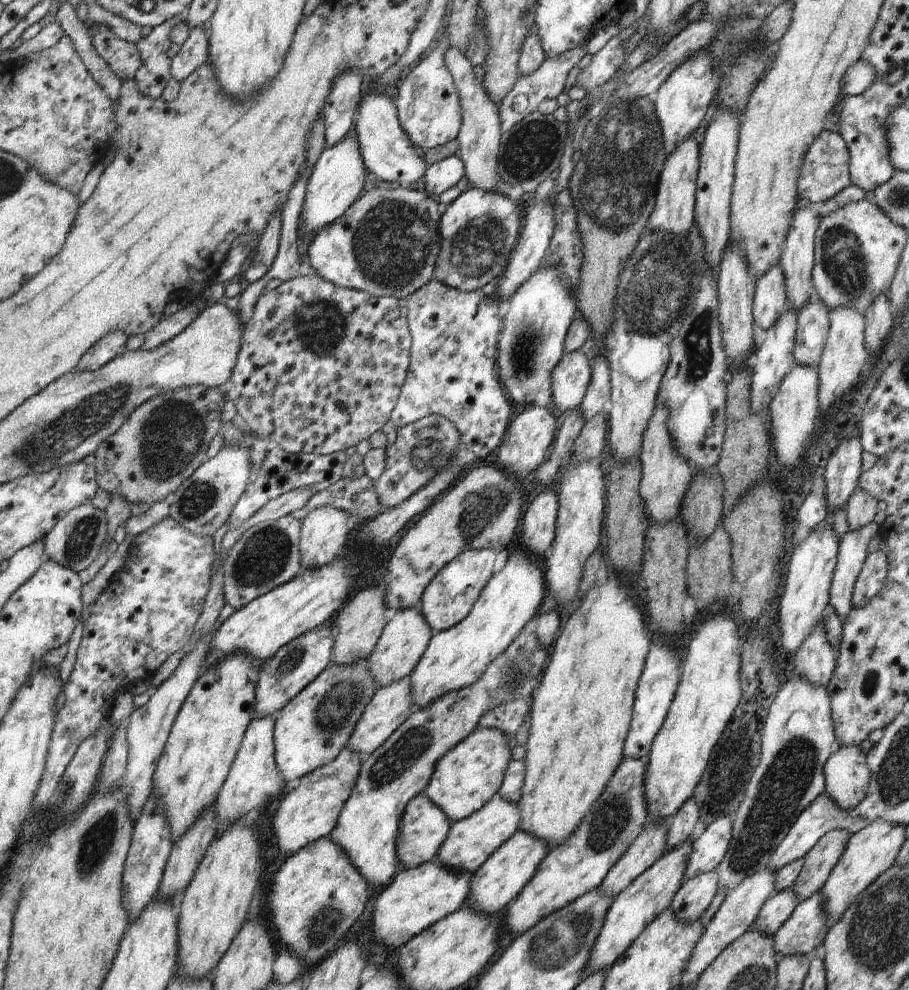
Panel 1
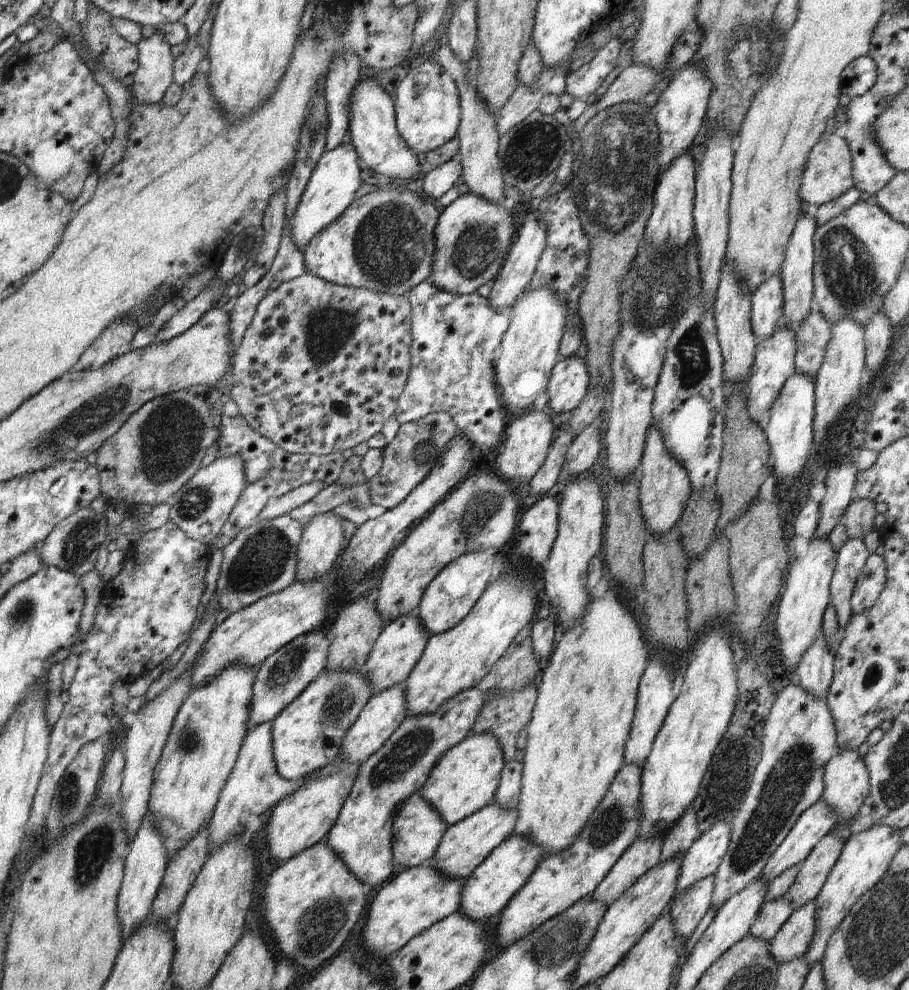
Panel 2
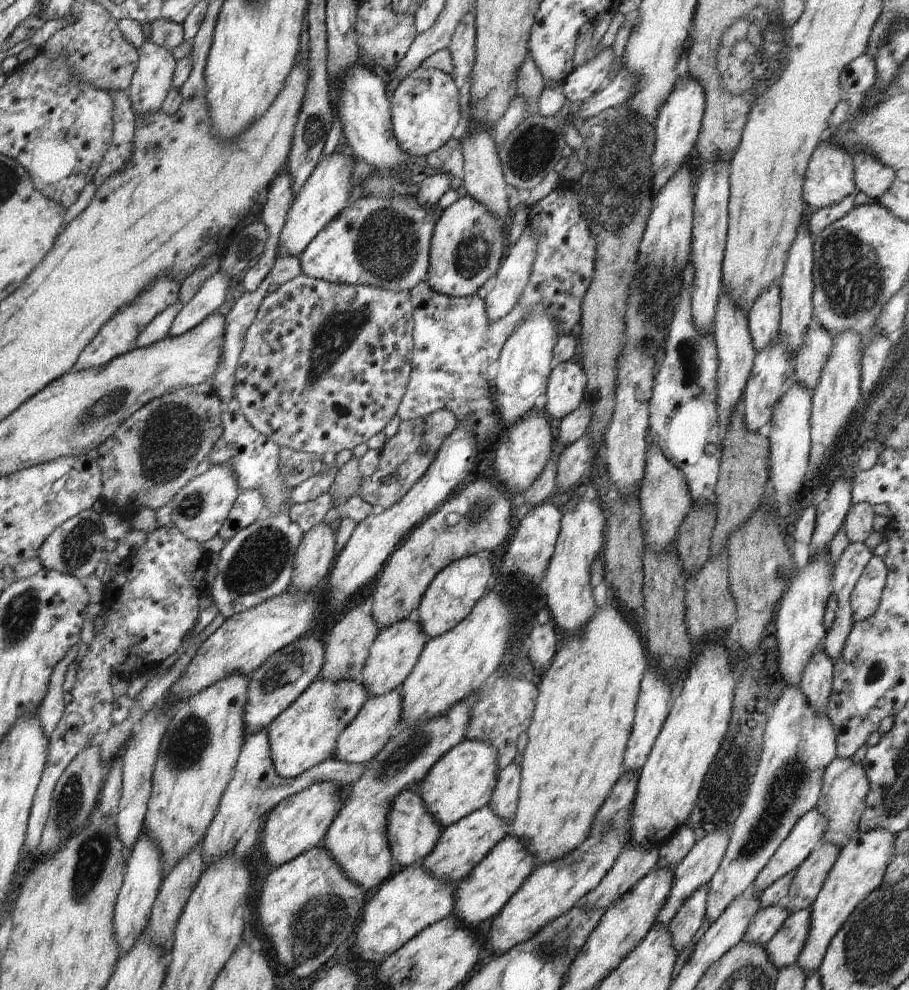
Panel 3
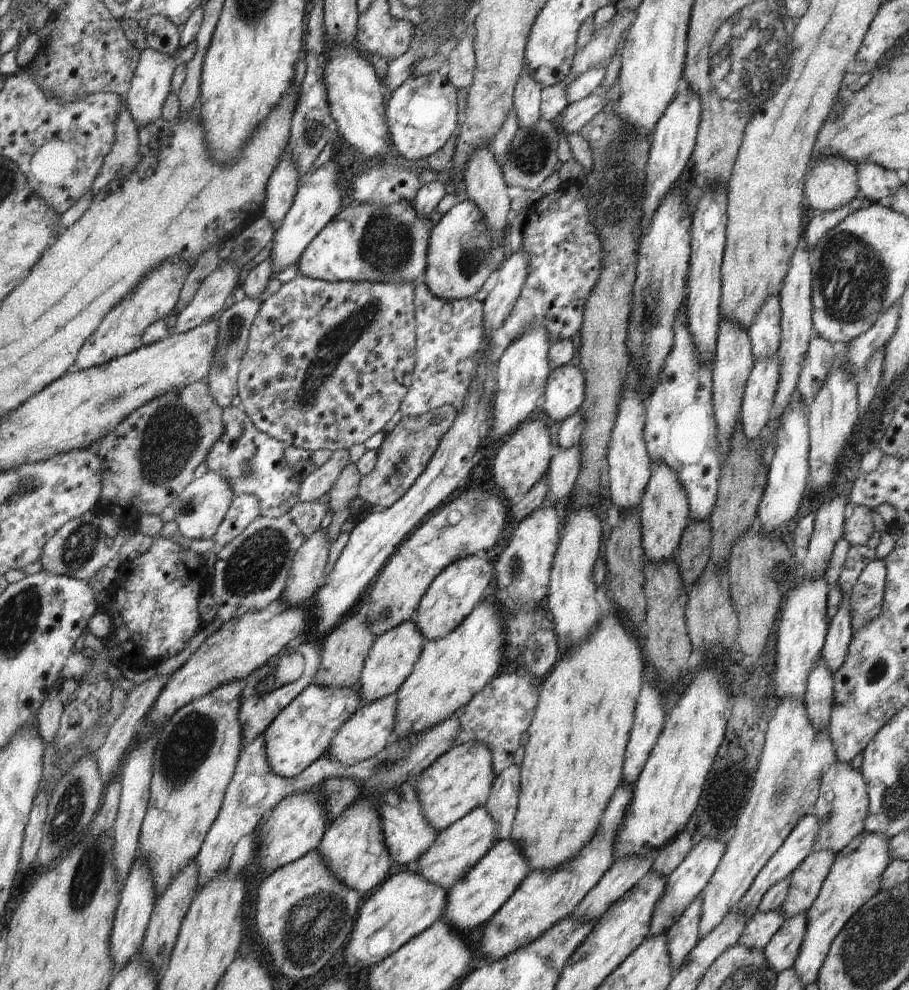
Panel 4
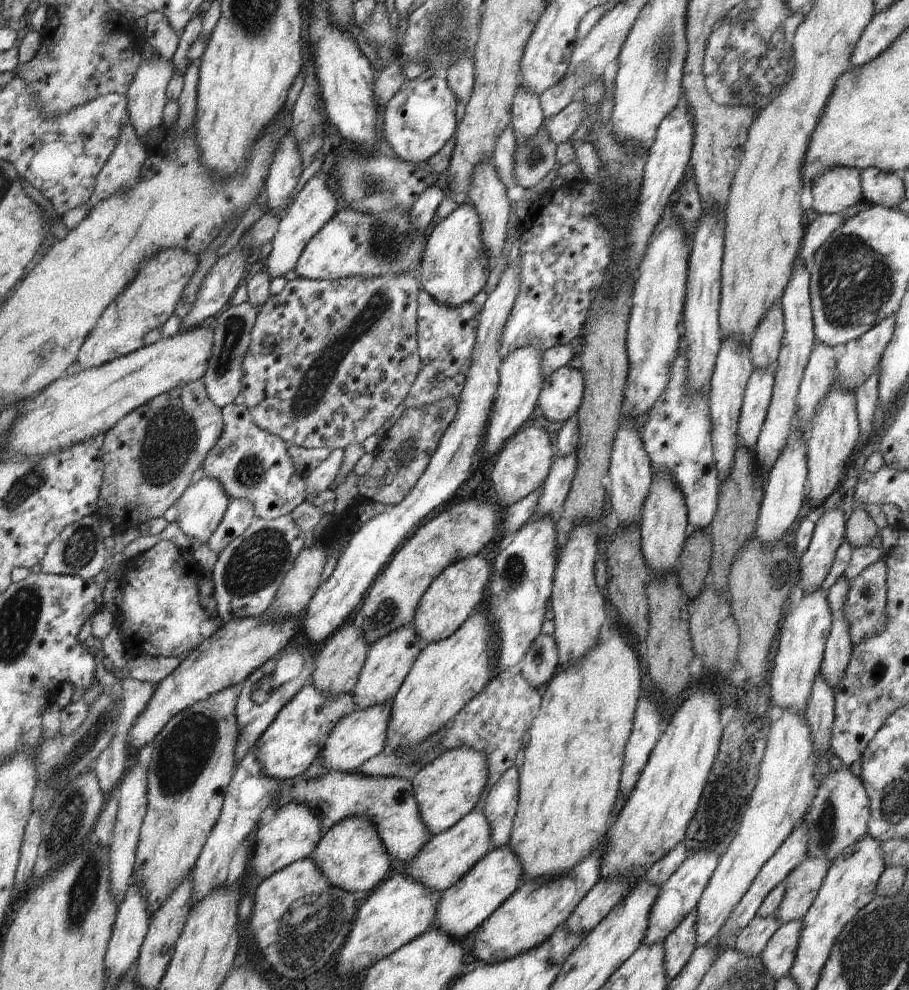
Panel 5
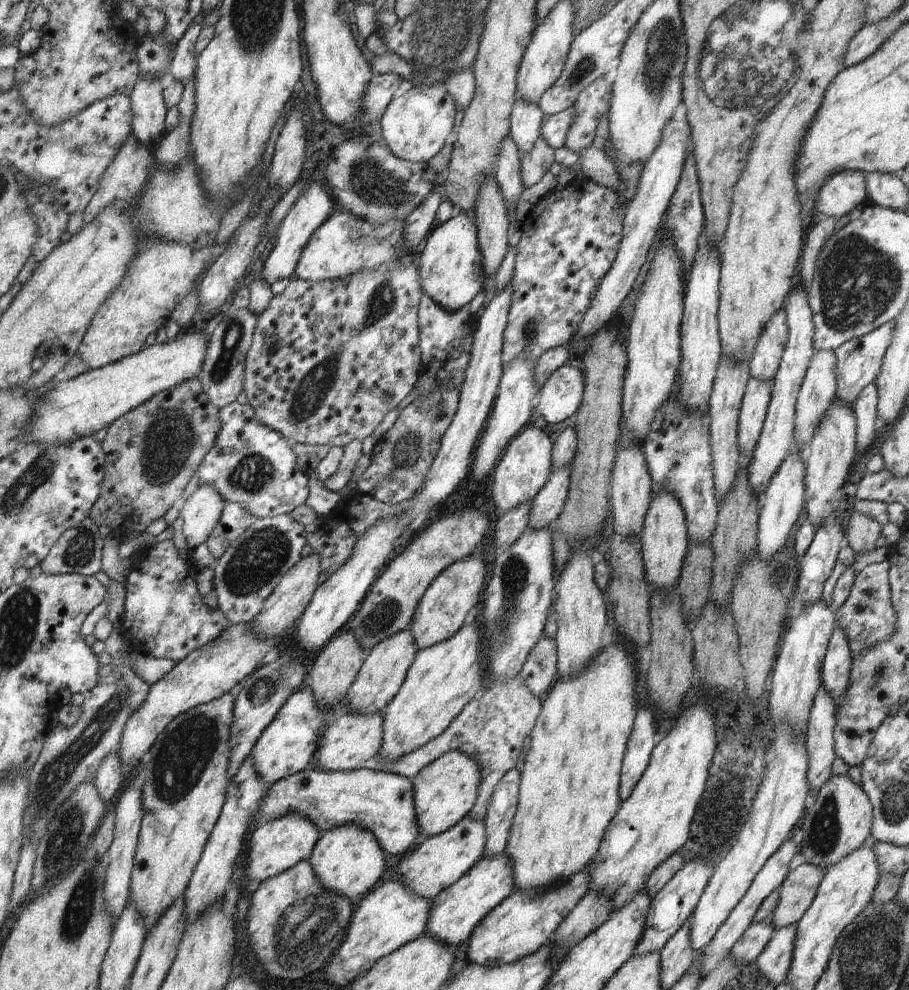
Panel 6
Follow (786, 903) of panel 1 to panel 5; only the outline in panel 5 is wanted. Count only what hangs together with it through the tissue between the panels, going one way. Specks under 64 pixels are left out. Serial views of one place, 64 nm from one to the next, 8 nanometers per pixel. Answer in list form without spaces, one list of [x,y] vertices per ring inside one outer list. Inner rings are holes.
[[[756,916],[750,920],[750,924],[738,932],[732,950],[741,952],[746,957],[759,957],[780,926],[780,920],[775,916],[766,916],[766,918]]]

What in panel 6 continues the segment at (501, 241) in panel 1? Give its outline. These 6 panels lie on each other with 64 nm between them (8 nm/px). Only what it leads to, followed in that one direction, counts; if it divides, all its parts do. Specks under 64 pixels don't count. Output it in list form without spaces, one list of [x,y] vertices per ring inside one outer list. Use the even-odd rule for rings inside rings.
[[[461,211],[448,222],[435,225],[427,239],[426,245],[419,249],[422,253],[418,272],[421,290],[446,311],[456,312],[467,307],[487,282],[473,213]]]

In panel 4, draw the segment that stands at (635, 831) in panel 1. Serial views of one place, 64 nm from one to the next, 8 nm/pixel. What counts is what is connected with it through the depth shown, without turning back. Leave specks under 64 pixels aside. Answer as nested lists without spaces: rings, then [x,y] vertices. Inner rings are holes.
[[[622,782],[614,790],[608,806],[604,808],[596,834],[572,860],[552,870],[529,872],[506,904],[486,922],[484,932],[482,932],[482,942],[480,942],[482,956],[492,958],[494,962],[502,960],[514,950],[538,940],[544,932],[548,932],[548,928],[552,928],[556,922],[574,913],[582,898],[592,891],[592,888],[602,880],[604,874],[615,863],[614,840],[624,820],[624,812],[632,800],[632,794],[634,794],[634,786],[626,782]]]

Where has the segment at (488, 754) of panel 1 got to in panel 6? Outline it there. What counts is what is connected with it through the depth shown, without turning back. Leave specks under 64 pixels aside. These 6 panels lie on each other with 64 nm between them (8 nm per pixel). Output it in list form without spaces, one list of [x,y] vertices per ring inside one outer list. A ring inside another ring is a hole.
[[[451,751],[440,756],[422,768],[422,771],[411,779],[416,822],[422,837],[437,836],[463,820],[476,803],[480,780],[479,765],[471,757],[459,751]]]

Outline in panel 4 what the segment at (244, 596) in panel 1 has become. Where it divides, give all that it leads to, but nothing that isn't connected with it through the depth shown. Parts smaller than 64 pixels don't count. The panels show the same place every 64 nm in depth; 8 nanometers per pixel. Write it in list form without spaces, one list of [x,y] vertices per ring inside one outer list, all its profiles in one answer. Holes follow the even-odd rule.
[[[288,514],[277,518],[258,517],[218,554],[214,564],[211,593],[218,604],[217,617],[224,622],[248,612],[264,610],[274,600],[281,599],[290,570],[305,537]]]

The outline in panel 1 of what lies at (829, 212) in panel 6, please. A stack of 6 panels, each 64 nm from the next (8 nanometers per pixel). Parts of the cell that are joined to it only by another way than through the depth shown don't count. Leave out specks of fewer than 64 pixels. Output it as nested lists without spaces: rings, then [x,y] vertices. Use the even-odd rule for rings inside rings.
[[[822,130],[816,140],[810,144],[802,166],[800,166],[800,176],[797,181],[798,199],[806,199],[811,203],[825,202],[831,200],[838,194],[851,186],[853,183],[850,180],[850,158],[846,144],[839,133]]]

